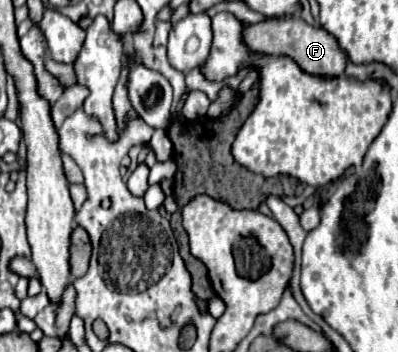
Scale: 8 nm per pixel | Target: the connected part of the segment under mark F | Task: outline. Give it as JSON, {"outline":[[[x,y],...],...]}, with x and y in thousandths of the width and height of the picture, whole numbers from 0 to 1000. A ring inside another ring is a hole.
{"outline":[[[701,48],[641,71],[616,71],[611,105],[626,139],[661,156],[731,162],[776,213],[796,213],[817,224],[842,224],[867,213],[872,179],[867,179],[867,151],[852,139],[852,122],[822,88],[766,65],[756,48]]]}

